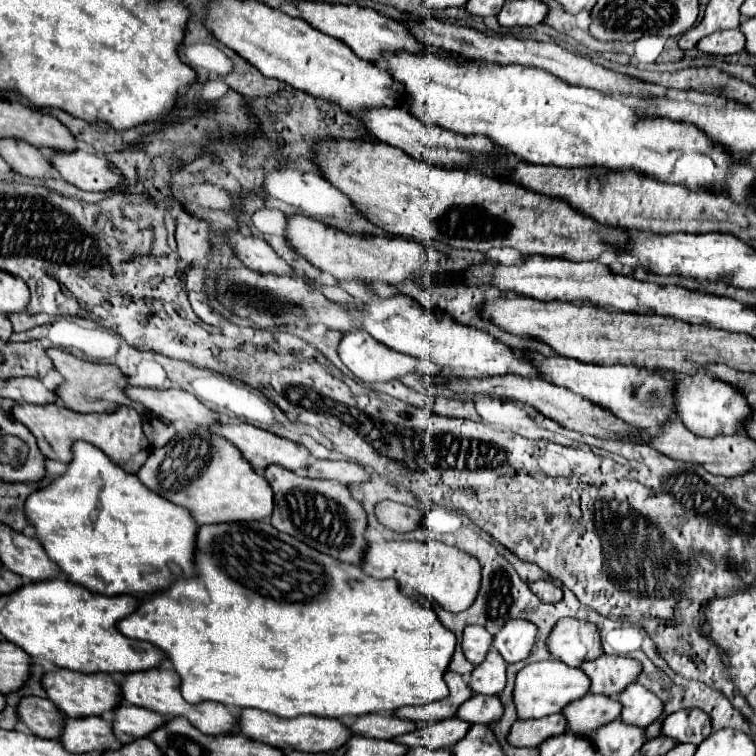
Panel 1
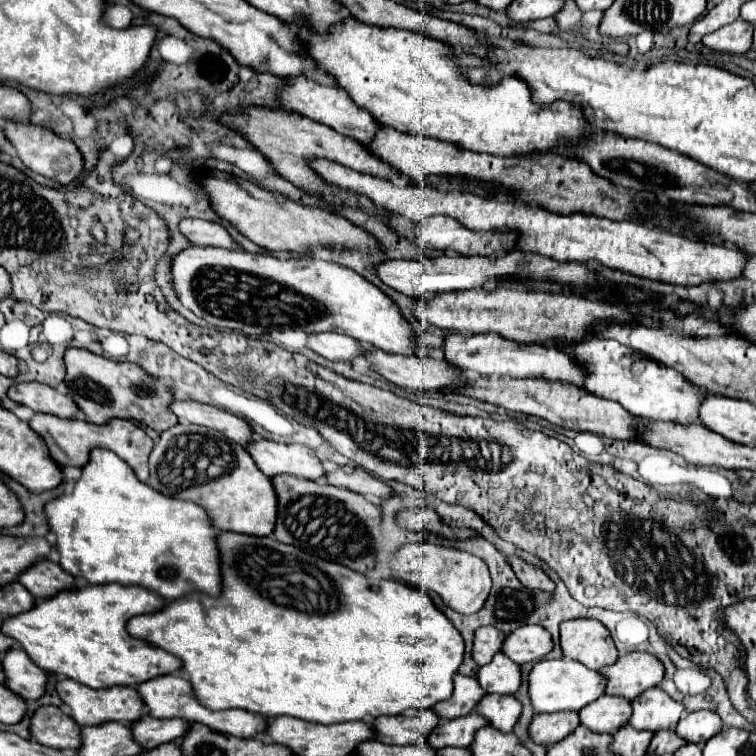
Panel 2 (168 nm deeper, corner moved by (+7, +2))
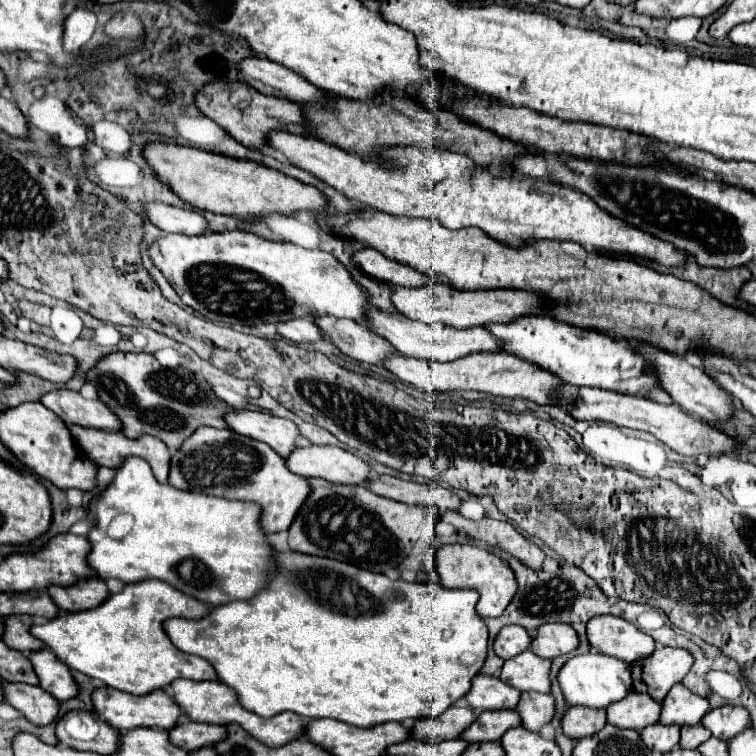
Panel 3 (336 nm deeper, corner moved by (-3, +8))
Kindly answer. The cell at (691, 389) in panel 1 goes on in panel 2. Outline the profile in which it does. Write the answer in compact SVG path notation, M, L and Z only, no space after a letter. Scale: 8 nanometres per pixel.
M590 339L576 345L568 353L574 355L576 361L582 361L582 365L586 365L588 393L596 393L598 397L620 403L640 419L674 421L678 425L702 425L702 421L698 421L698 405L702 405L702 397L706 397L706 393L696 385L690 385L690 381L686 381L682 373L674 373L674 369L666 369L666 365L658 365L644 353L634 353L634 349L612 339Z

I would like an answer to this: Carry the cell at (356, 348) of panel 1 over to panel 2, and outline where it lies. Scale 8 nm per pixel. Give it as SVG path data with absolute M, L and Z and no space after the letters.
M312 333L308 337L308 347L328 361L352 361L360 355L366 355L366 349L342 333Z

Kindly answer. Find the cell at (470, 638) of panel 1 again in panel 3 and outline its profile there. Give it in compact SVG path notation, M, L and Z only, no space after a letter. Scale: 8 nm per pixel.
M508 625L498 633L494 641L494 651L498 657L506 661L506 659L516 657L520 651L530 649L530 643L532 643L532 635L524 627Z

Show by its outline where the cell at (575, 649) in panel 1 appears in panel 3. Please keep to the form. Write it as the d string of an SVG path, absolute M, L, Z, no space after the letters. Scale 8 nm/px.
M598 615L590 619L586 633L596 651L624 659L626 663L634 663L636 659L644 659L644 655L652 655L656 645L654 639L644 635L634 623L614 615Z

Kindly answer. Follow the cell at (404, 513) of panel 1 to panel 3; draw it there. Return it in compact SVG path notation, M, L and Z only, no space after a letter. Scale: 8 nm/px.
M456 517L454 521L440 521L438 525L438 535L442 531L442 527L448 531L458 529L460 533L466 533L472 539L484 541L492 547L498 547L510 555L514 555L516 559L520 559L522 563L526 563L532 569L542 569L542 561L544 561L544 553L540 547L536 547L532 541L528 541L522 533L518 533L510 523L506 521L494 521L494 519L482 519L482 521L470 521L464 517Z

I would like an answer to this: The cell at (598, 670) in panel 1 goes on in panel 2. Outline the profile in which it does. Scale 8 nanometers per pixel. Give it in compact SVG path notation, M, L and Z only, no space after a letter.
M628 653L618 657L614 665L598 669L598 673L606 677L608 695L620 695L632 701L662 681L664 665L650 653Z

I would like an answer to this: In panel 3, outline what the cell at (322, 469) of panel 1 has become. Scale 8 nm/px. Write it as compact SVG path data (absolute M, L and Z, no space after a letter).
M382 475L378 479L370 479L366 485L376 495L406 503L406 505L430 505L436 507L440 513L454 511L460 507L458 495L442 485L422 485L414 481L402 481L390 475Z

